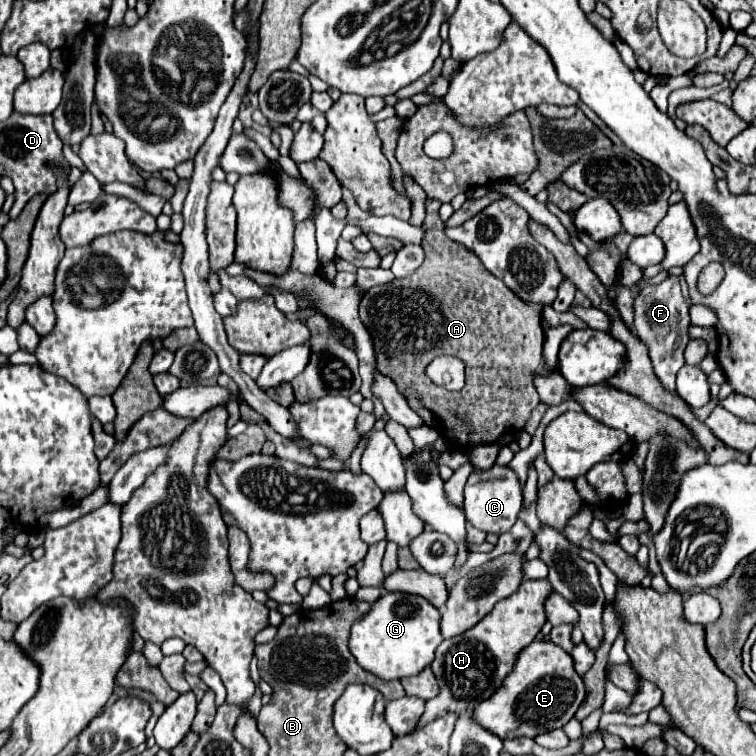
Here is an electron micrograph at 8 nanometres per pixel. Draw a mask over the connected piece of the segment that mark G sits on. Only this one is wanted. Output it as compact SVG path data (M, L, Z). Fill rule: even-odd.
M386 593L372 605L370 613L352 625L350 653L362 669L384 681L418 675L432 663L434 651L442 643L438 621L438 609L426 599L410 593Z

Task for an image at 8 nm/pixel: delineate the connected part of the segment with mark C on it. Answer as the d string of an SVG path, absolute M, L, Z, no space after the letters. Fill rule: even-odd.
M492 465L486 471L474 471L468 477L468 483L464 487L464 513L466 519L482 529L484 533L506 533L512 529L512 525L518 519L518 513L522 509L522 485L520 479L510 467L506 465Z

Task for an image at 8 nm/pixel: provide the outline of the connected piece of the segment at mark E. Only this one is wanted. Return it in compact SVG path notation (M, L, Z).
M534 641L518 653L514 671L506 675L502 687L474 709L474 719L500 739L536 737L564 727L586 697L582 677L574 669L570 653L552 641Z

